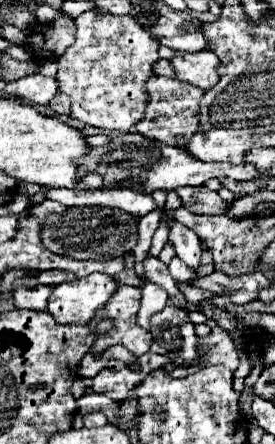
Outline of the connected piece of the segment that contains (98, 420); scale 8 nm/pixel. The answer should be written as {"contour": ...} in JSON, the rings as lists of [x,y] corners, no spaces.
{"contour":[[[92,412],[84,416],[84,426],[86,428],[98,428],[98,426],[104,426],[108,420],[106,416],[101,412]]]}

